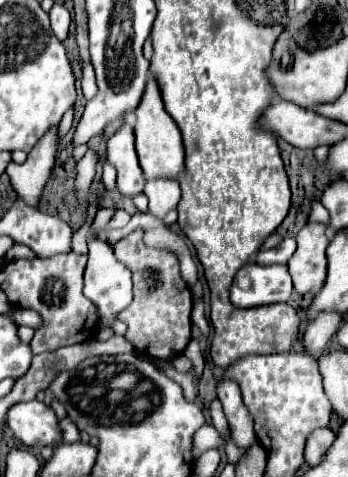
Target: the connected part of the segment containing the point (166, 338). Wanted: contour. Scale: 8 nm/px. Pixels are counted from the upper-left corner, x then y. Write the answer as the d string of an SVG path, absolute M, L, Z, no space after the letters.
M136 230L118 240L114 244L114 254L132 270L134 280L134 300L118 316L128 324L126 340L136 348L136 352L154 360L172 360L174 356L180 356L190 342L192 294L180 274L178 256L170 250L148 246L144 242L144 230Z

